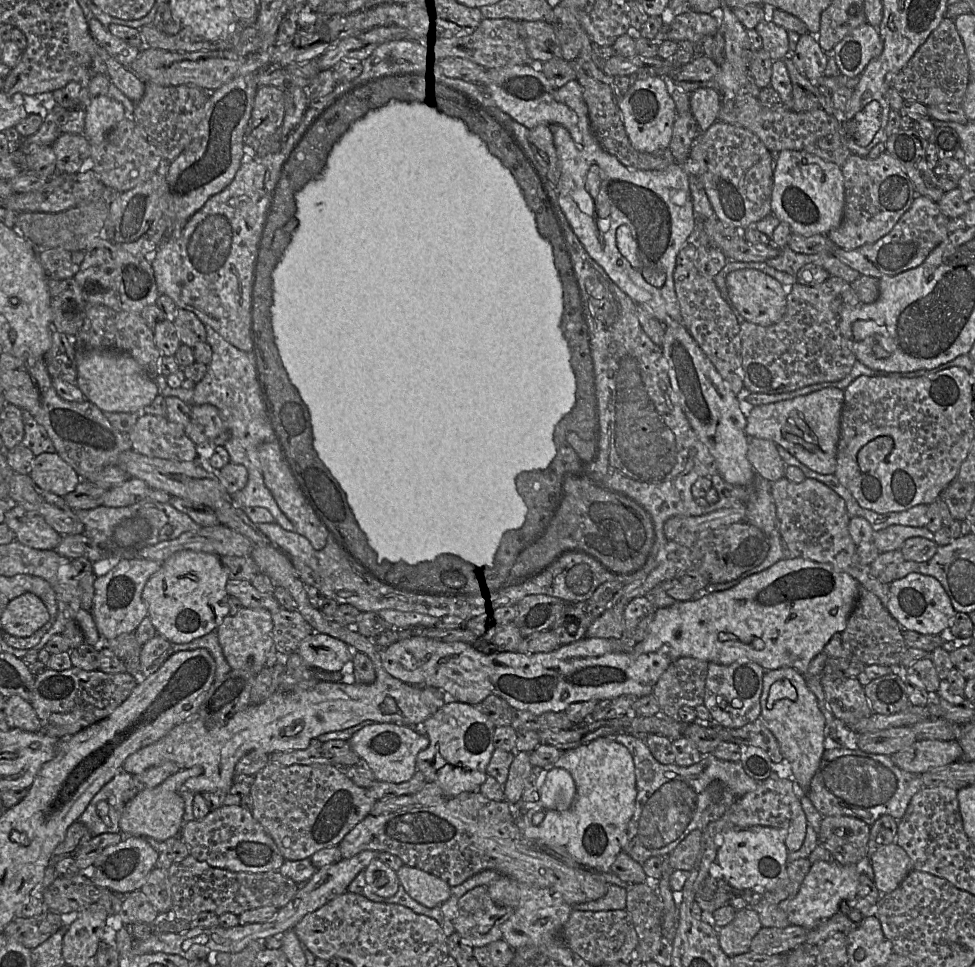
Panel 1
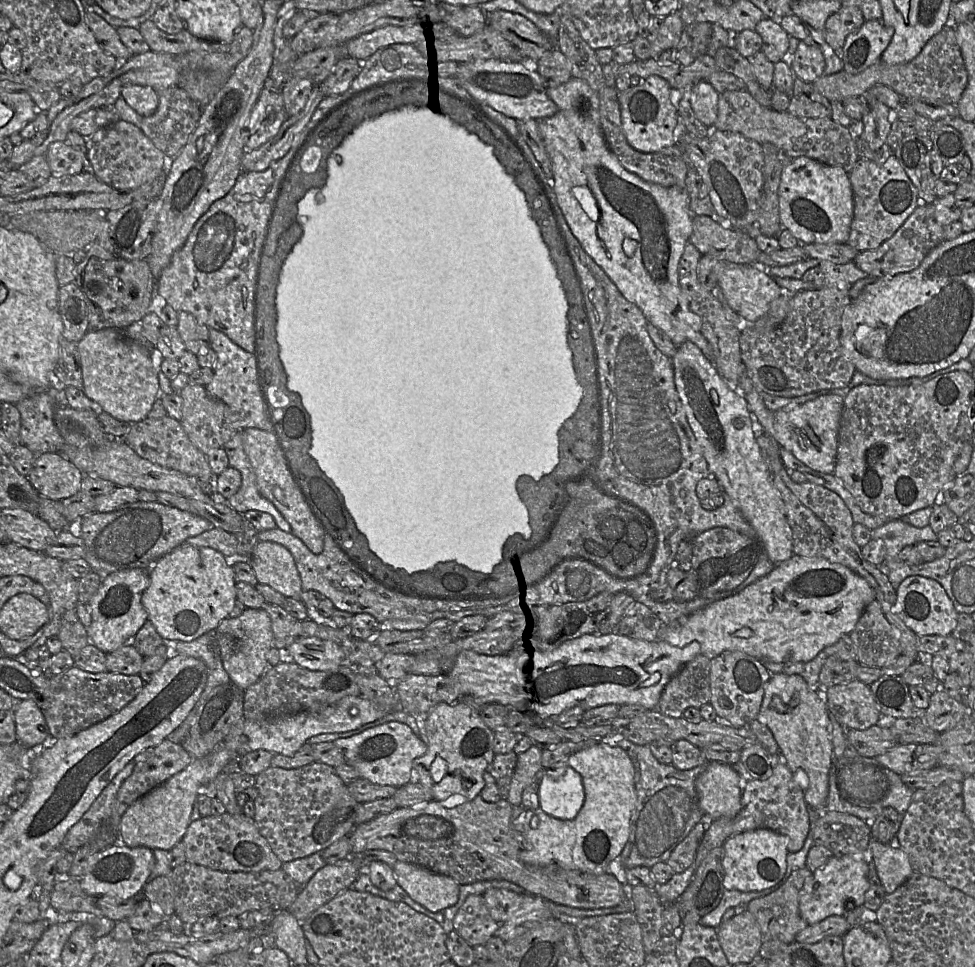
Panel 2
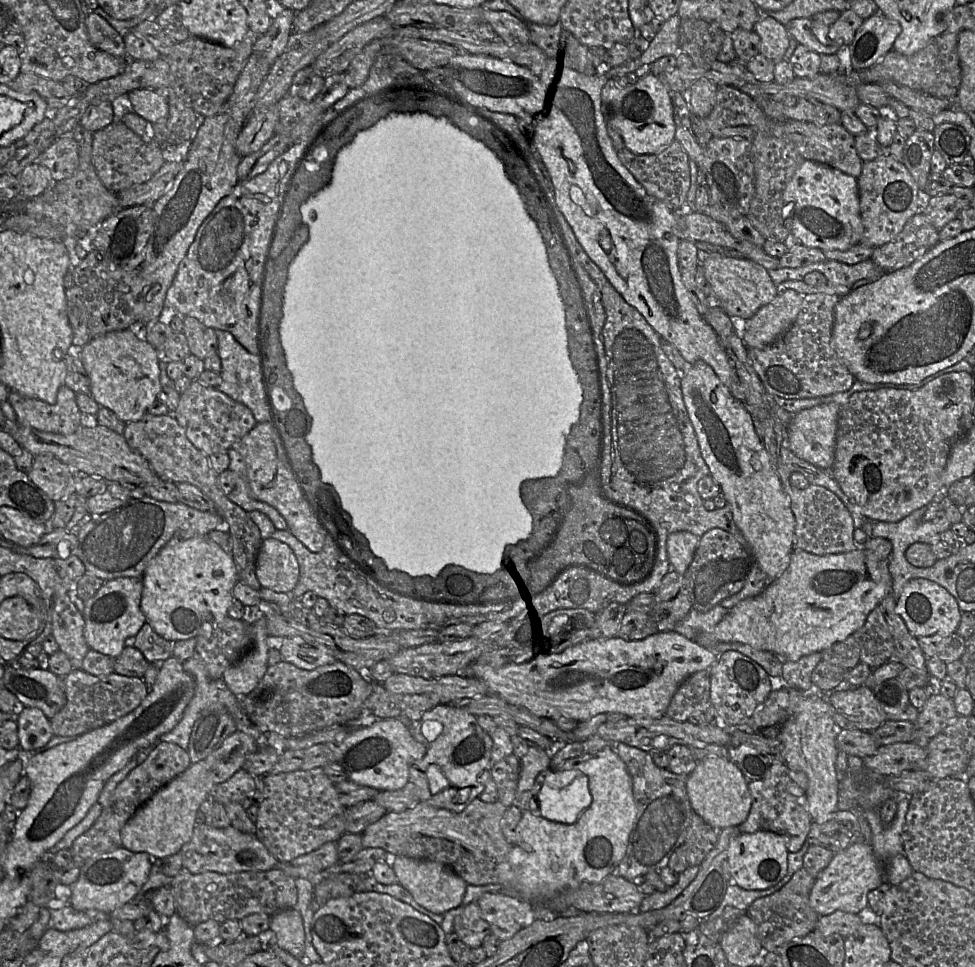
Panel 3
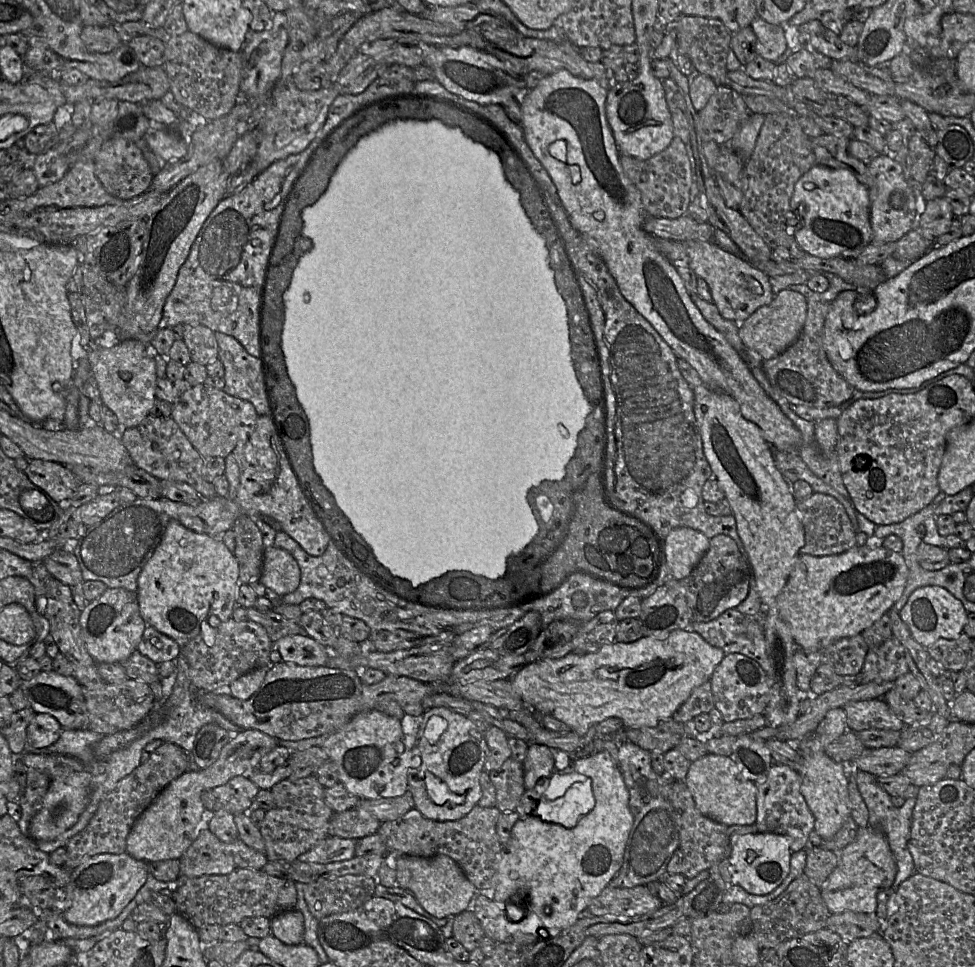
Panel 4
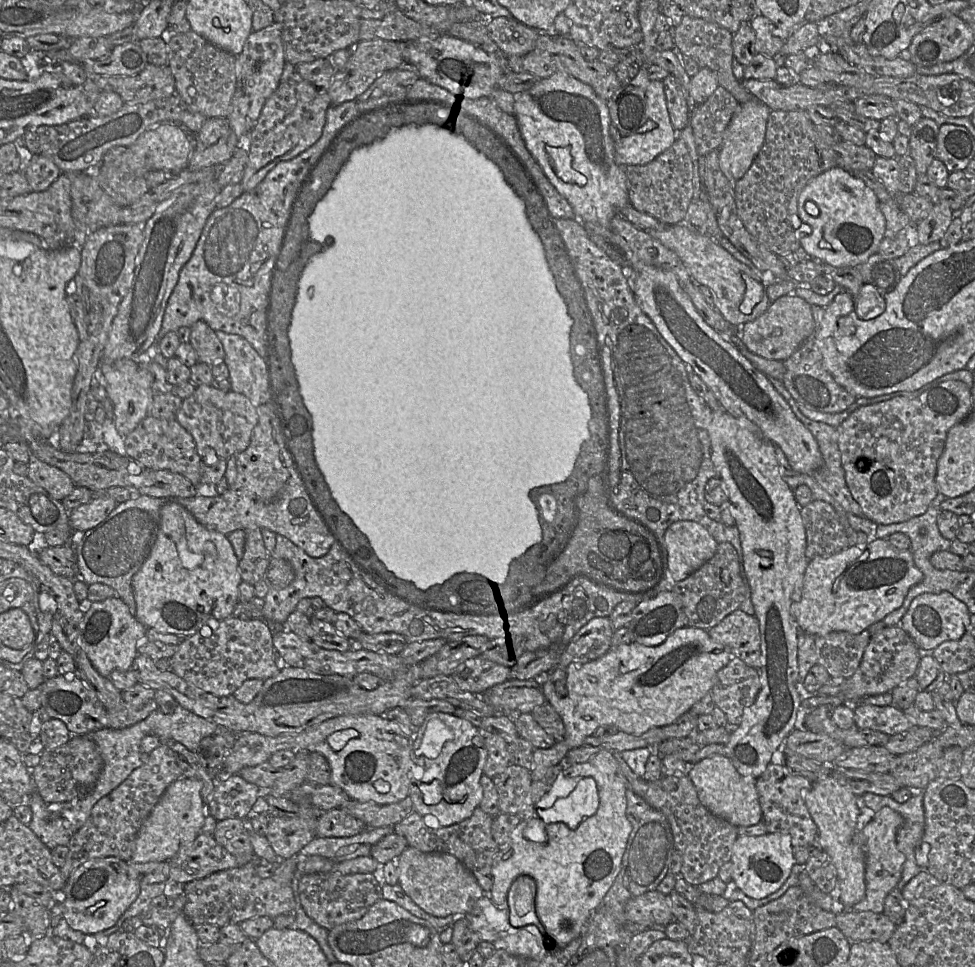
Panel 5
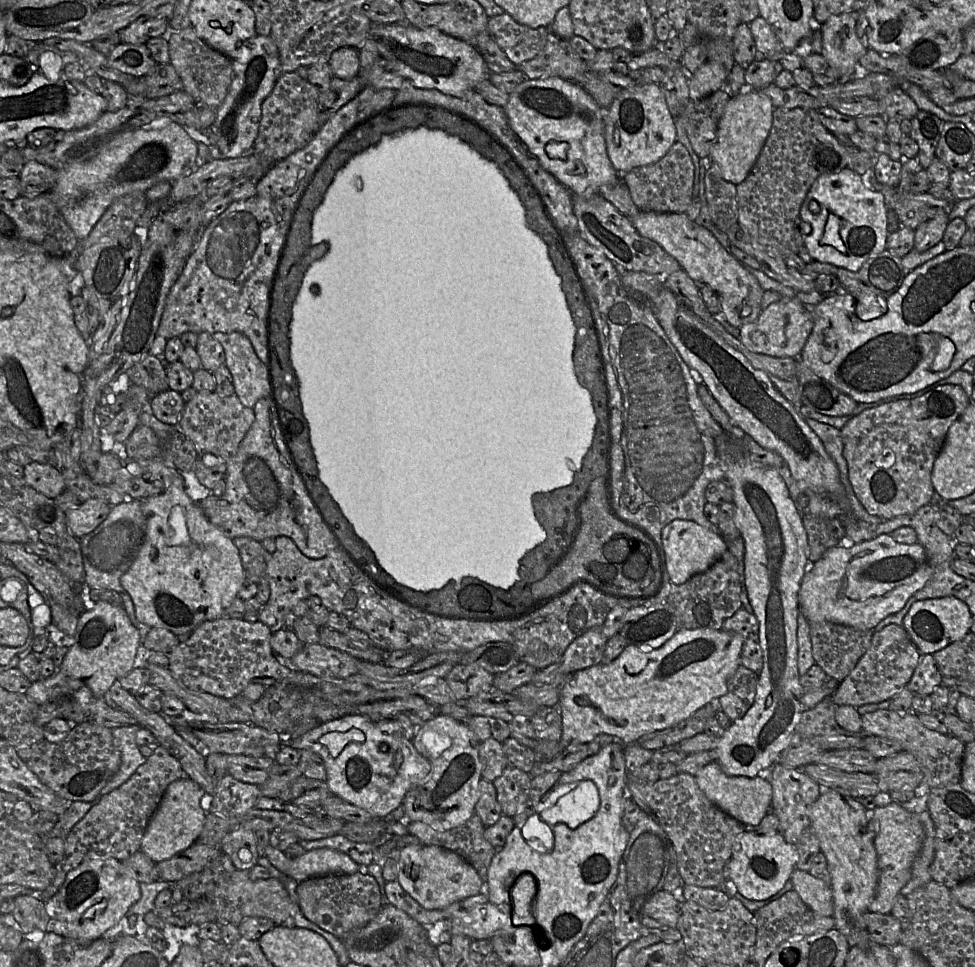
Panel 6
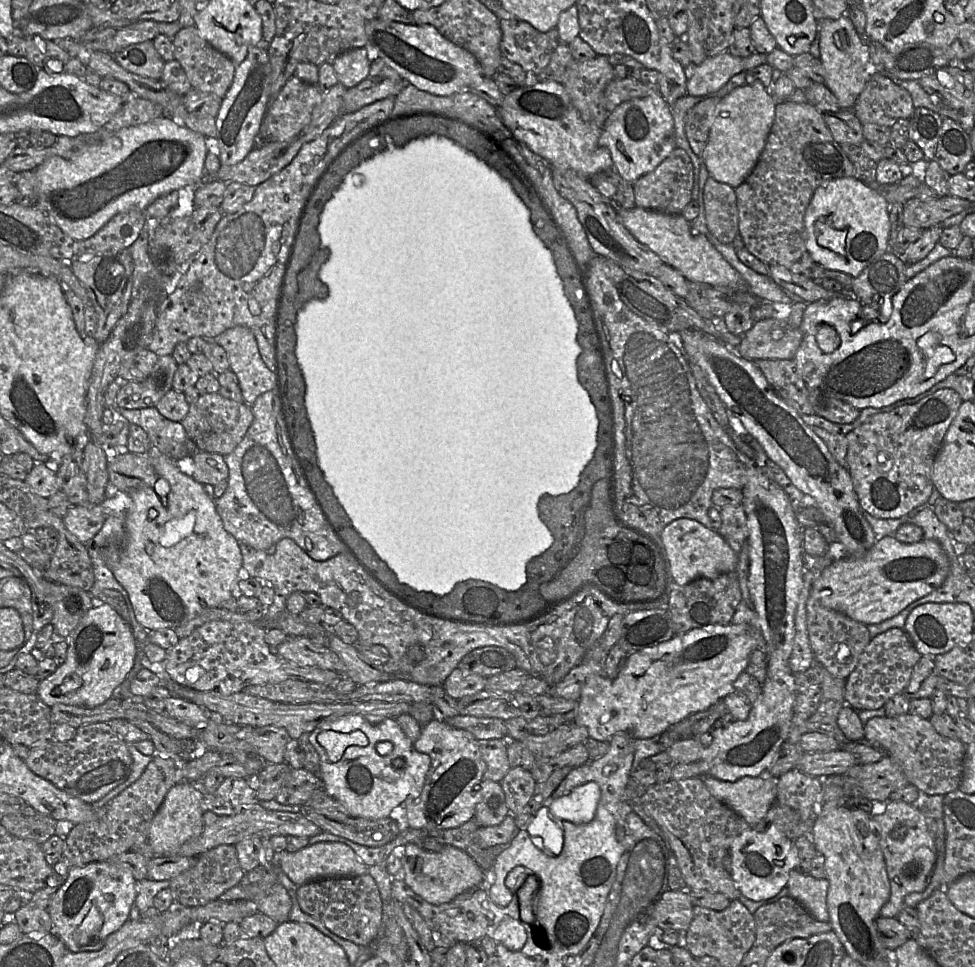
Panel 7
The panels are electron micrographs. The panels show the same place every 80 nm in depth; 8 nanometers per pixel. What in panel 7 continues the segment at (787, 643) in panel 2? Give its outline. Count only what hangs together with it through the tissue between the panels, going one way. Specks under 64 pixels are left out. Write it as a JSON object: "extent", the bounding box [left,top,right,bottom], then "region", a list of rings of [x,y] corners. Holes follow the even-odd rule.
{"extent":[811,535,949,625],"region":[[[893,535],[878,538],[867,552],[834,560],[813,581],[811,594],[818,603],[865,625],[890,619],[914,601],[932,593],[945,581],[949,559],[934,540],[903,543]]]}

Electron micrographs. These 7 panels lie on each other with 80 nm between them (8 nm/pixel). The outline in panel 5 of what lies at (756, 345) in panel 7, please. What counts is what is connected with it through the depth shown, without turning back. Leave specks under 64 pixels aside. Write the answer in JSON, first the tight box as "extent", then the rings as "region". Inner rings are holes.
{"extent":[738,293,815,361],"region":[[[791,293],[772,302],[768,309],[753,321],[739,328],[738,339],[746,348],[763,358],[785,361],[815,332],[811,305]]]}

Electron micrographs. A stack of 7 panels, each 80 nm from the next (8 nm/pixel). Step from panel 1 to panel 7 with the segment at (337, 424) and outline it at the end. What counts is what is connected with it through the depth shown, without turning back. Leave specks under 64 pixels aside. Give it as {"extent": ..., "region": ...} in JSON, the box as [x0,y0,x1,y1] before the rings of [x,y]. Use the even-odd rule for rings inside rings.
{"extent":[296,137,597,595],"region":[[[429,137],[415,140],[402,149],[386,151],[363,163],[344,180],[341,188],[326,204],[319,222],[321,243],[330,250],[328,261],[319,271],[319,279],[327,285],[329,297],[325,301],[311,301],[297,317],[296,356],[306,382],[305,405],[315,435],[319,465],[325,479],[332,486],[340,503],[351,518],[354,527],[372,545],[379,556],[396,573],[400,582],[418,591],[431,591],[439,595],[449,592],[455,583],[466,579],[489,582],[505,590],[515,590],[525,582],[525,565],[533,556],[546,550],[552,537],[540,522],[536,503],[543,493],[558,495],[572,490],[579,481],[579,475],[590,460],[596,445],[597,417],[587,392],[576,377],[576,357],[579,348],[576,343],[577,323],[573,311],[563,292],[562,281],[557,274],[551,252],[535,235],[529,221],[529,212],[516,196],[510,184],[484,163],[468,155],[445,138]]]}

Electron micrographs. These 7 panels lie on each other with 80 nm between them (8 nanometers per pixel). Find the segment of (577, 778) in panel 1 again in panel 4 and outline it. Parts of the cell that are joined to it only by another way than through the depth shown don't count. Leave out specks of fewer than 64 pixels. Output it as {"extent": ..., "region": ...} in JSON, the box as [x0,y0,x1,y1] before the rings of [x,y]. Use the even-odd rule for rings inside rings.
{"extent":[492,751,634,937],"region":[[[600,751],[582,758],[573,758],[571,756],[571,762],[568,764],[566,769],[561,771],[560,773],[571,772],[582,774],[591,779],[592,791],[595,797],[594,808],[588,814],[581,817],[574,828],[565,828],[560,824],[543,821],[535,813],[529,817],[520,818],[512,828],[510,840],[502,847],[500,860],[497,863],[497,871],[495,873],[495,886],[494,889],[492,889],[492,899],[495,902],[504,906],[506,910],[506,904],[509,901],[518,904],[521,908],[525,907],[524,916],[530,916],[533,920],[535,920],[535,922],[541,922],[542,928],[545,928],[548,937],[557,936],[562,931],[574,925],[580,917],[584,915],[591,915],[589,913],[586,913],[589,903],[611,883],[611,881],[620,870],[621,866],[623,865],[628,837],[634,824],[634,817],[629,807],[629,791],[625,785],[619,766],[614,762],[609,752]]]}

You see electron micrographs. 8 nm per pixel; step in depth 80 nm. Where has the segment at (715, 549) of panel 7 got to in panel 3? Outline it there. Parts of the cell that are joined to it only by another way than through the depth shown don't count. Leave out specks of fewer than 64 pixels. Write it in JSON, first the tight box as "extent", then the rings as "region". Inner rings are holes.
{"extent":[667,531,700,575],"region":[[[686,531],[671,533],[667,539],[667,554],[671,569],[684,575],[693,561],[700,537]]]}

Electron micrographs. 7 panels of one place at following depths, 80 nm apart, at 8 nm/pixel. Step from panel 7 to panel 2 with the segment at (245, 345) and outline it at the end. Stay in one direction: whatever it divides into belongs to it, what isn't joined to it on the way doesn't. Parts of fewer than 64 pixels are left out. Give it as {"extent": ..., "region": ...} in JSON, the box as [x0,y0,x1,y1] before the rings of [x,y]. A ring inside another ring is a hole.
{"extent":[205,328,273,432],"region":[[[208,328],[210,347],[216,354],[213,367],[213,378],[205,386],[207,393],[228,405],[235,411],[244,413],[244,429],[257,428],[273,432],[273,427],[267,419],[267,413],[257,384],[256,364],[252,353],[246,352],[233,343],[224,333]]]}

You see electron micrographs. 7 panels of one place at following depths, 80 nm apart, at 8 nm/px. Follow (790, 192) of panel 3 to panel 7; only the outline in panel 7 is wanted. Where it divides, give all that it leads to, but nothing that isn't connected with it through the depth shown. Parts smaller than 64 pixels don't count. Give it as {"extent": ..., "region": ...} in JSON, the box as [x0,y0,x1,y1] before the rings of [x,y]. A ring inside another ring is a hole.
{"extent":[804,177,891,278],"region":[[[844,177],[827,181],[814,192],[804,215],[806,250],[828,269],[855,278],[889,249],[891,223],[888,202],[866,182]]]}

